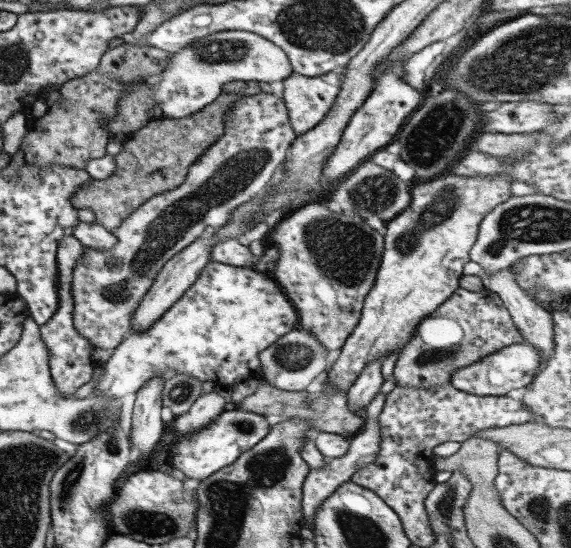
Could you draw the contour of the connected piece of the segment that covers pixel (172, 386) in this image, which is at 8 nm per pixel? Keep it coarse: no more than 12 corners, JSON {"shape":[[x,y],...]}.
{"shape":[[178,373],[165,381],[161,404],[180,416],[203,394],[202,381]]}

